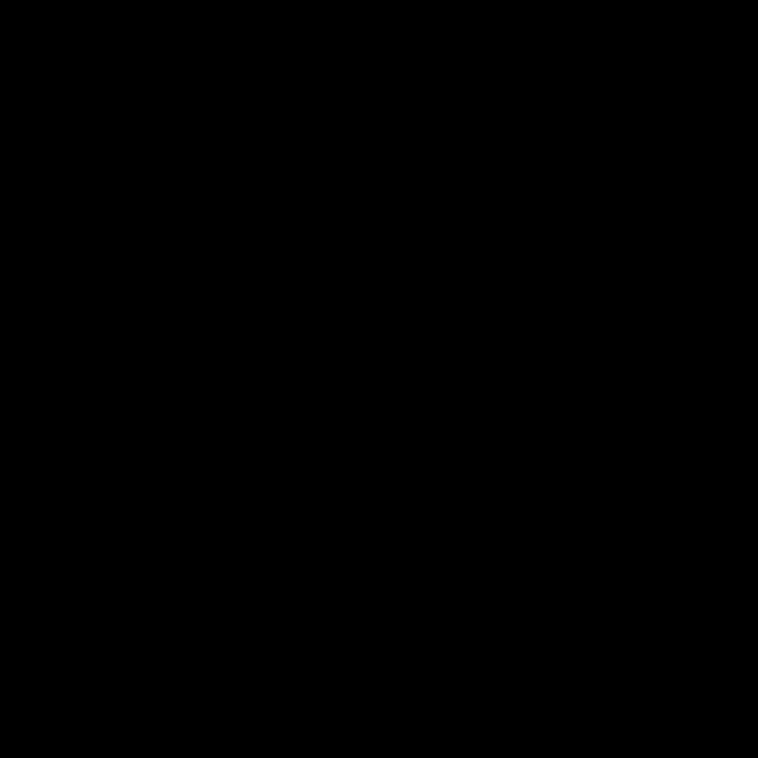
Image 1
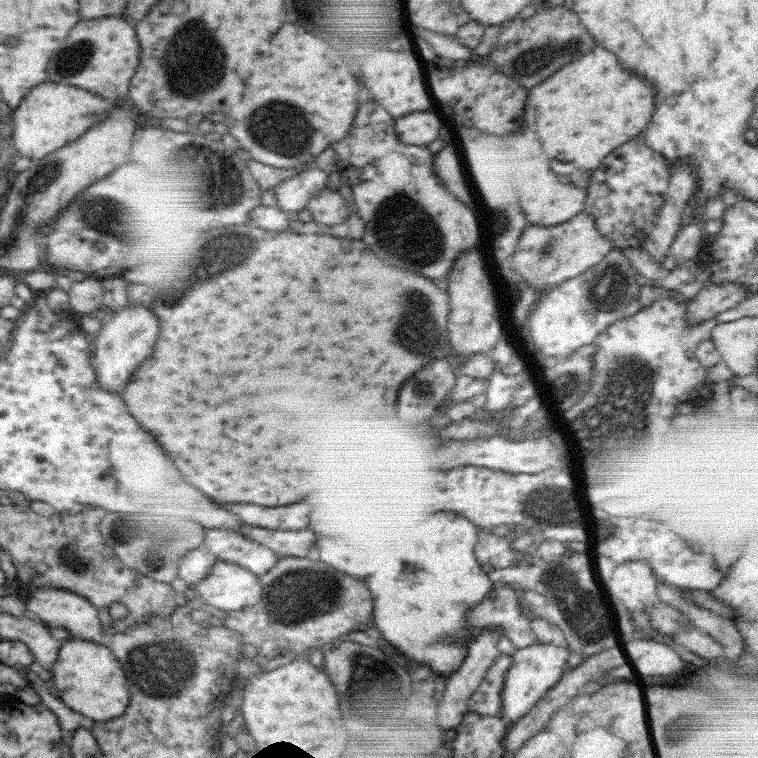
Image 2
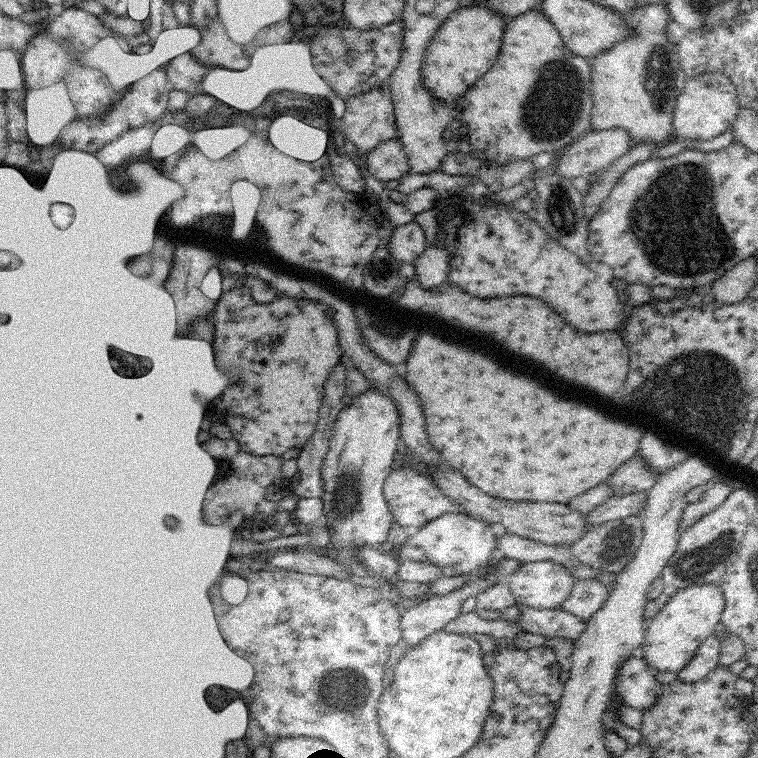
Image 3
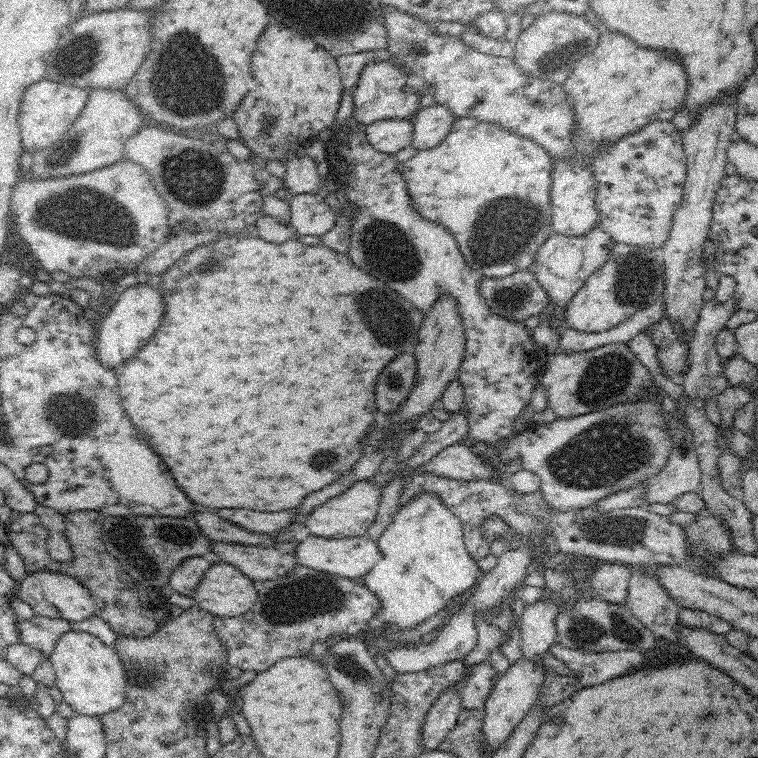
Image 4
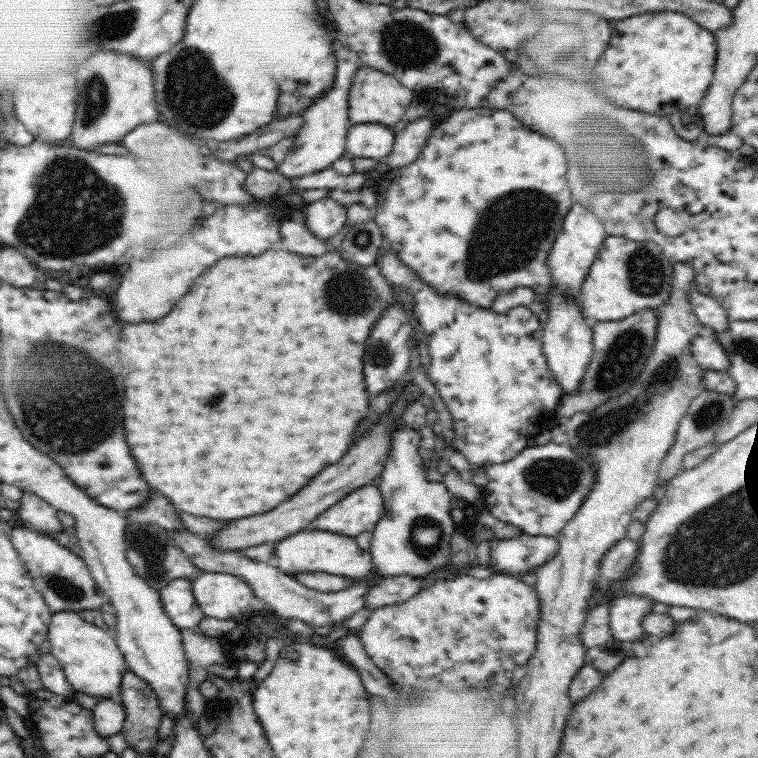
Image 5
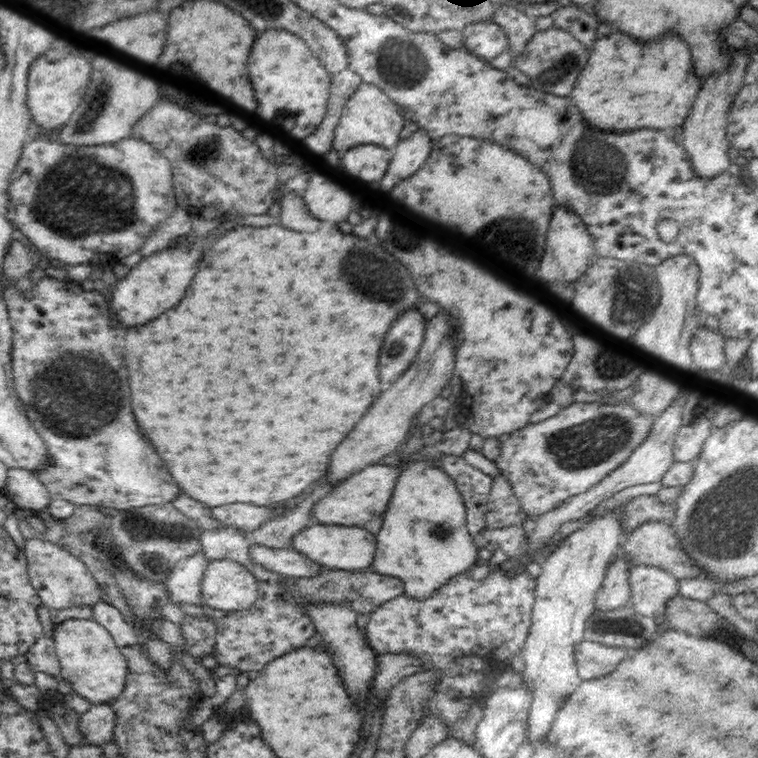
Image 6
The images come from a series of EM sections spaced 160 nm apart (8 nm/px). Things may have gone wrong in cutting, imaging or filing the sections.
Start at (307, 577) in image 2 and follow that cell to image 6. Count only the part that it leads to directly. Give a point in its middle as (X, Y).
(273, 627)

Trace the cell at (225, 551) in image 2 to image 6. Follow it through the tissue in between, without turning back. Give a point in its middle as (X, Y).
(287, 561)

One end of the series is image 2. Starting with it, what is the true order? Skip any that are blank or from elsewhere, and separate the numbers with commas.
2, 4, 6, 5, 3

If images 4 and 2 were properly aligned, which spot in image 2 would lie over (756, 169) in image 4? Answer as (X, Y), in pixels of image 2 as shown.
(746, 172)

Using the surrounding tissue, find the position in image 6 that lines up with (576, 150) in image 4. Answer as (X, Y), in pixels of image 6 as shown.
(567, 168)

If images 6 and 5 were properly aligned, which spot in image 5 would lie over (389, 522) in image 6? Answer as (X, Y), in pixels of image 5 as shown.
(384, 532)

